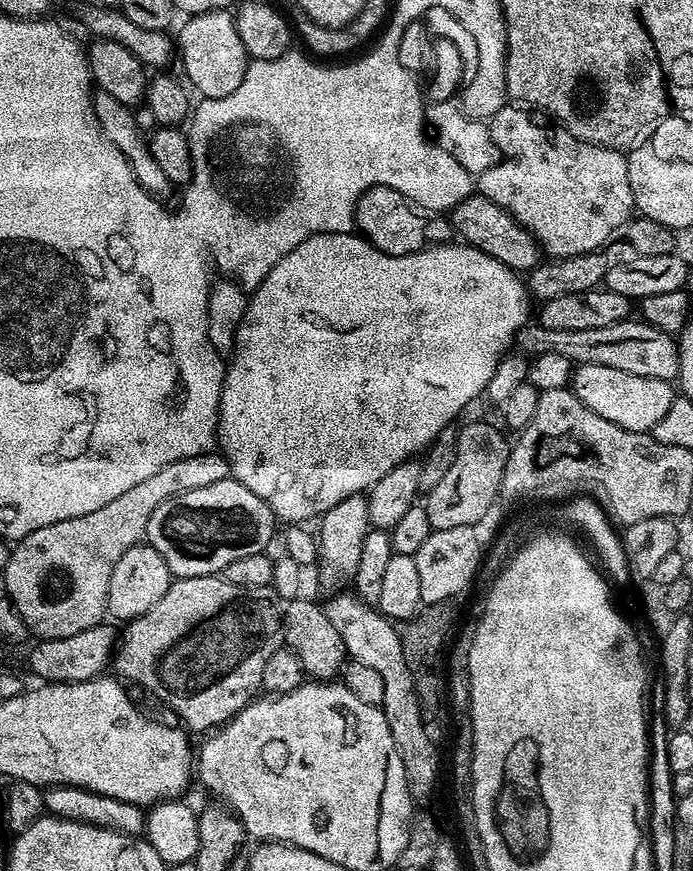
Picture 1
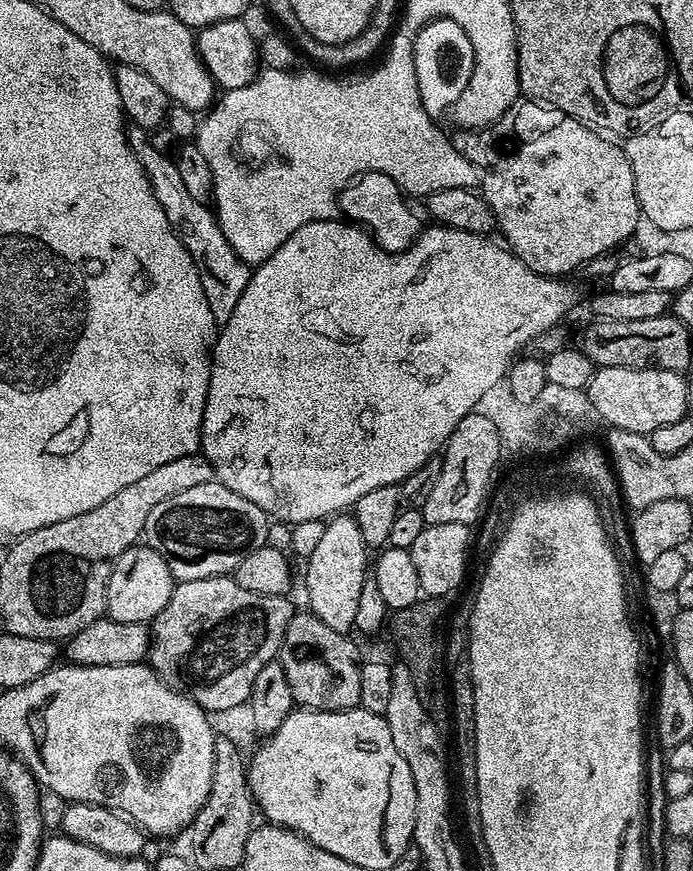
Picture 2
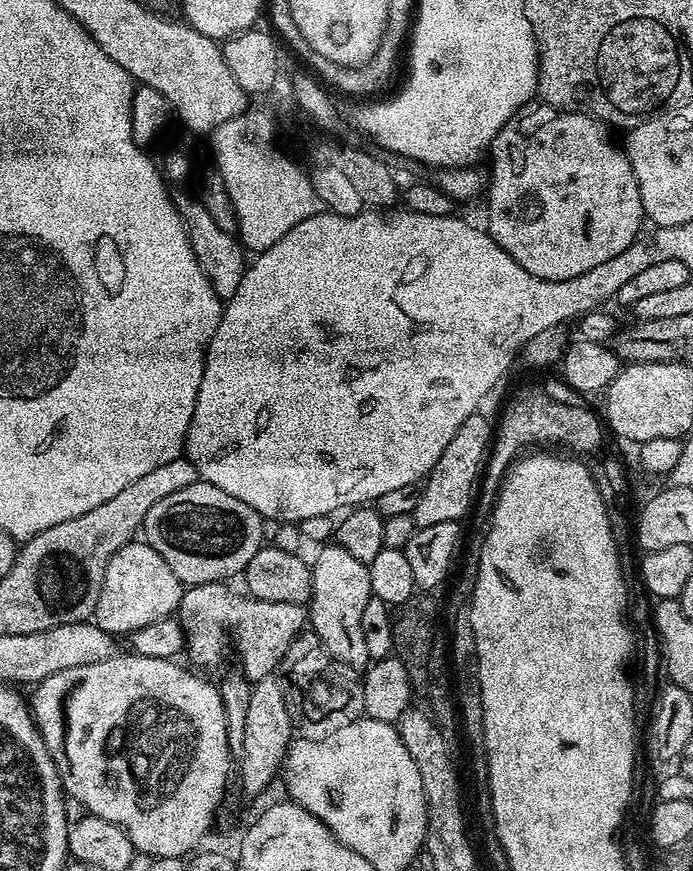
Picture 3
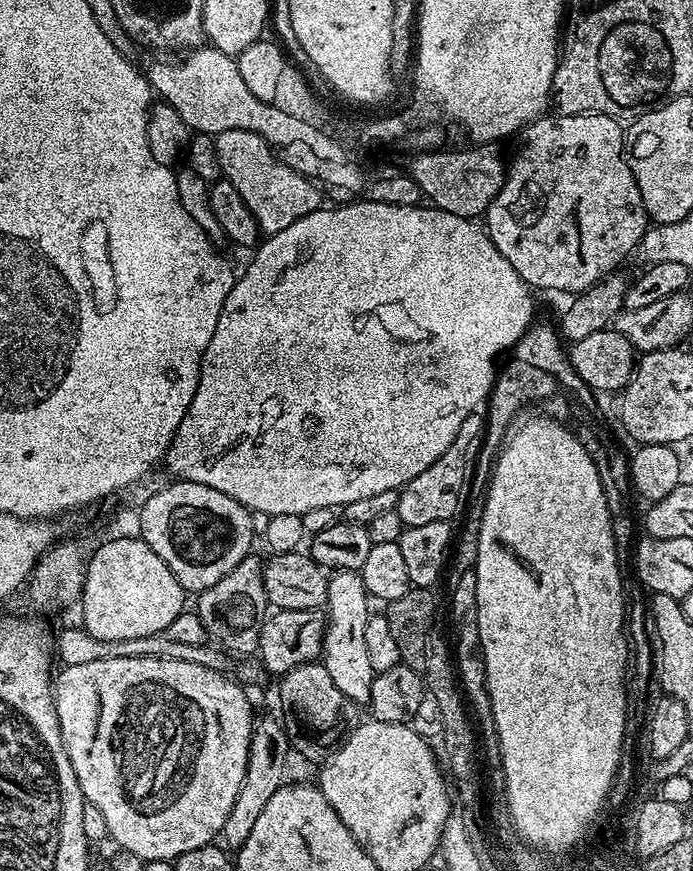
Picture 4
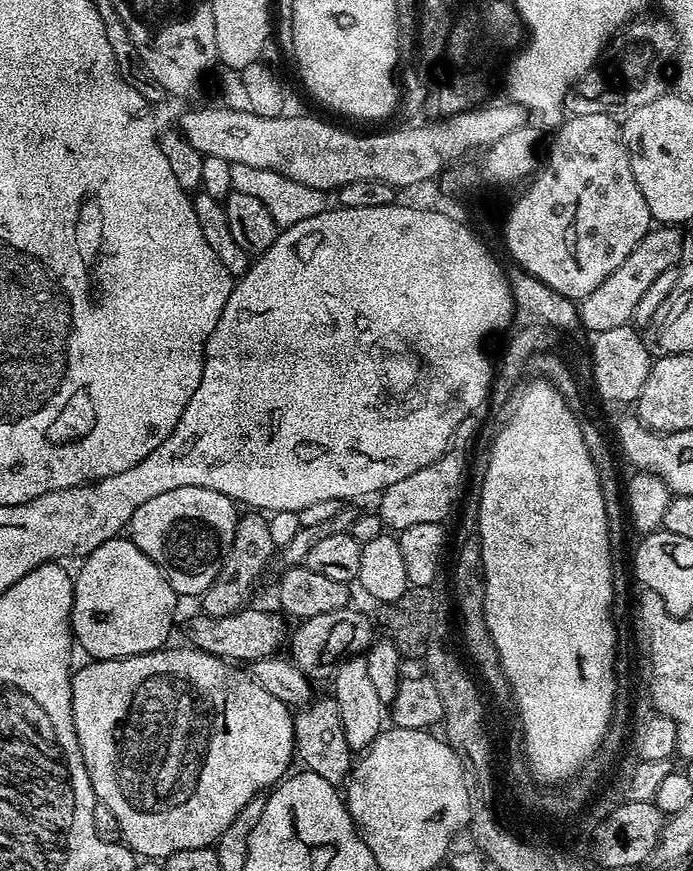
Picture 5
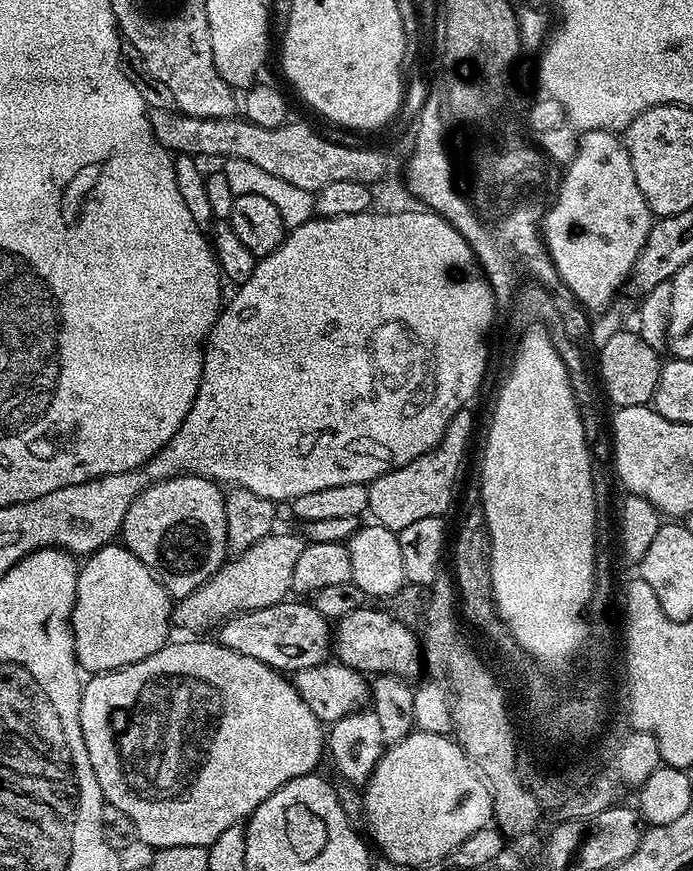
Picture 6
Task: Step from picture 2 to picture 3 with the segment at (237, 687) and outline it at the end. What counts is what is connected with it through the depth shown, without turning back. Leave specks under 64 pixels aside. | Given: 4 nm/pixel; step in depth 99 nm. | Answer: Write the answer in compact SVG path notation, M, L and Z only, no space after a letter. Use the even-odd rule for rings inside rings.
M224 582L214 584L194 584L185 587L184 597L180 600L178 619L184 631L186 656L196 664L216 664L220 660L220 651L224 648L224 635L229 632L236 643L236 652L240 655L239 667L249 681L255 682L273 675L279 669L280 659L290 650L290 642L294 642L301 632L305 631L310 616L305 605L294 602L266 602L255 600L252 596L236 592L228 592L229 585Z

